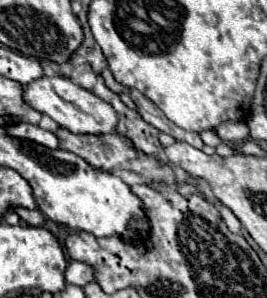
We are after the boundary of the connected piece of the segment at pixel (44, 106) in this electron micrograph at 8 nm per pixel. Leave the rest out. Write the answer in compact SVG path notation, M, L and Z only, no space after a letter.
M42 76L30 82L24 88L24 100L32 108L48 114L52 120L56 120L62 128L70 130L72 134L112 134L116 130L118 118L114 108L96 94L80 88L66 76L50 76L50 78Z

